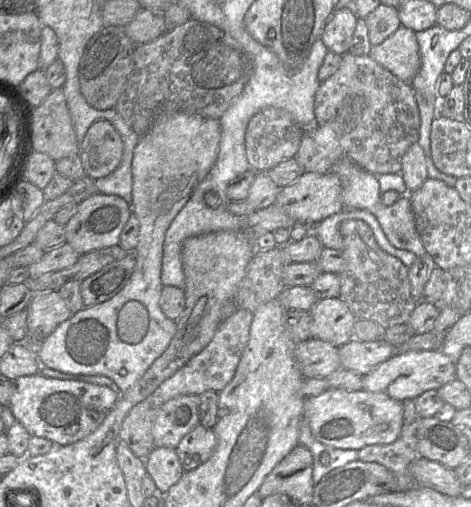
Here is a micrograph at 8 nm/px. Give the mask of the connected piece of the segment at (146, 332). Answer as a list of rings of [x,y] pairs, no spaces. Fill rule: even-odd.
[[[182,111],[161,113],[149,131],[140,136],[132,159],[131,210],[139,221],[134,271],[116,295],[103,303],[83,307],[46,338],[38,354],[44,366],[64,373],[109,377],[115,389],[124,394],[166,350],[177,324],[165,316],[159,305],[165,233],[214,165],[220,139],[219,119]],[[121,369],[127,371],[125,376],[120,374]]]

